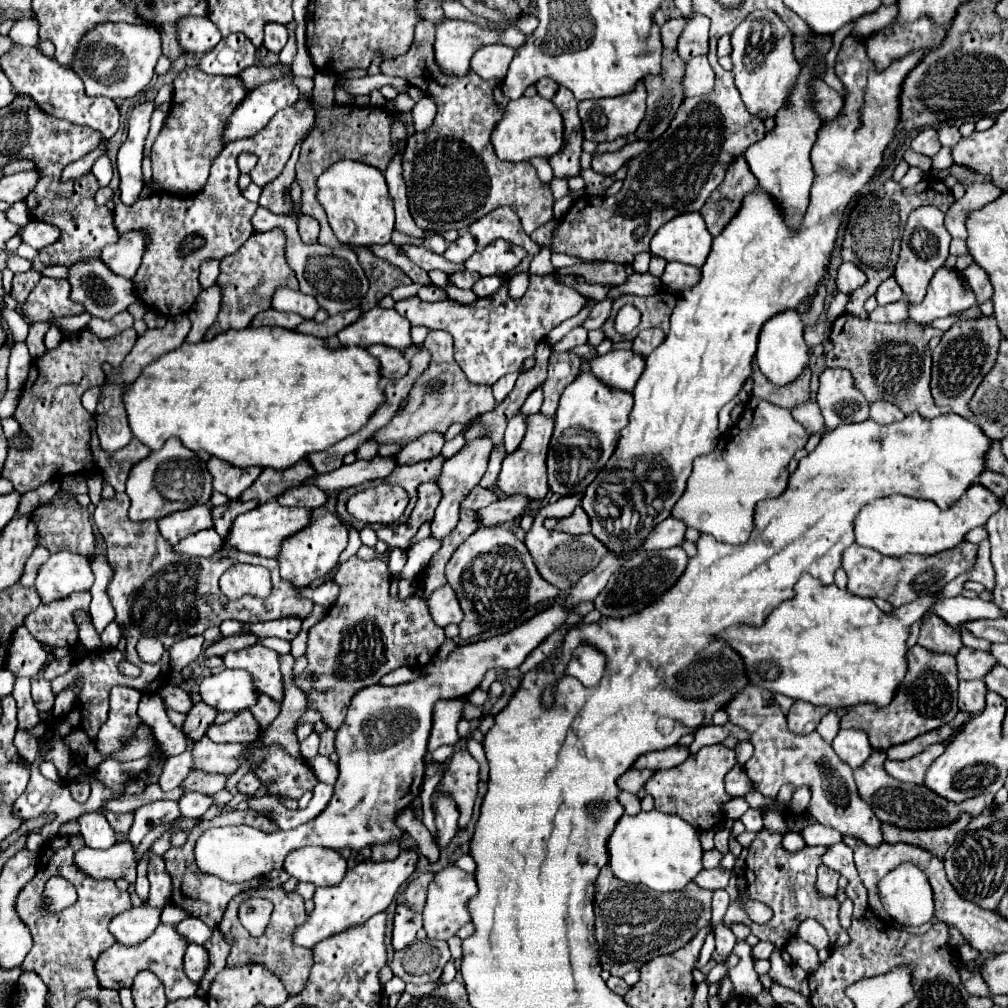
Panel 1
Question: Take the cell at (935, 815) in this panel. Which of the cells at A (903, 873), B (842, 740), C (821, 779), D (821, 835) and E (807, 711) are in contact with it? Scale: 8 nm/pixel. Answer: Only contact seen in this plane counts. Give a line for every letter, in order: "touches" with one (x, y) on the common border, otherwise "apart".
A: apart
B: touches (865, 762)
C: touches (863, 799)
D: apart
E: apart

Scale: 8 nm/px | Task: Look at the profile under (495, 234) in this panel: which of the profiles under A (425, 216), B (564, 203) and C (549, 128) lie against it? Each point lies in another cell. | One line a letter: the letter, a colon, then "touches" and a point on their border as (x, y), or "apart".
A: touches (495, 210)
B: apart
C: apart

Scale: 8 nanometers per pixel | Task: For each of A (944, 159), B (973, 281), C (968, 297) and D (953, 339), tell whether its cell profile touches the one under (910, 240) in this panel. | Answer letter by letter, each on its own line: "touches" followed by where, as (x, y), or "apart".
A: apart
B: apart
C: touches (926, 288)
D: apart

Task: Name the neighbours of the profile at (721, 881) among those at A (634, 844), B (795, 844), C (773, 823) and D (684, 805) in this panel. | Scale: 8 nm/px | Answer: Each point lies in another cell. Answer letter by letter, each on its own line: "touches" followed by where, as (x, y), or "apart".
A: touches (698, 874)
B: apart
C: apart
D: apart

